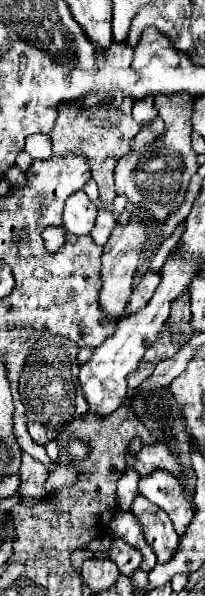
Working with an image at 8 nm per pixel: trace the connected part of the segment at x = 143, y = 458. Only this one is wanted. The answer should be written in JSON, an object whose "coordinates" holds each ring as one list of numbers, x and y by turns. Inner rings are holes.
{"coordinates":[[154,443,154,445,144,445,138,453,136,459,130,459,130,455,126,453,126,463,132,465,140,475,150,475,156,469,164,469,172,475,176,475,178,479,186,479,178,457,164,445,164,443]]}

